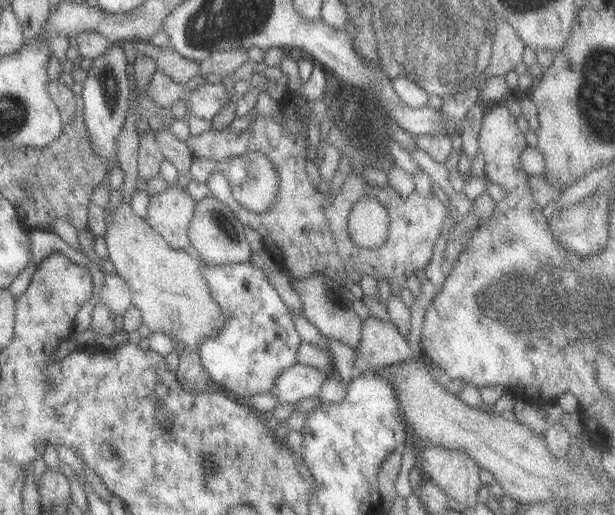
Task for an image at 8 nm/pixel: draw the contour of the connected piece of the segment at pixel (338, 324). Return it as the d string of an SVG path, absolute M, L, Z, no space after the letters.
M311 274L302 279L291 279L300 300L300 315L309 321L322 336L322 340L337 340L355 348L360 337L362 320L354 312L343 312L325 296L327 286L321 277Z

